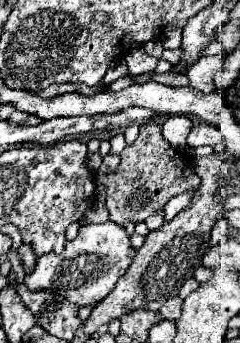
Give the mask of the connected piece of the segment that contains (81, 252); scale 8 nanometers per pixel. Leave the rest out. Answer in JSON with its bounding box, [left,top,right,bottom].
[24,221,136,307]

